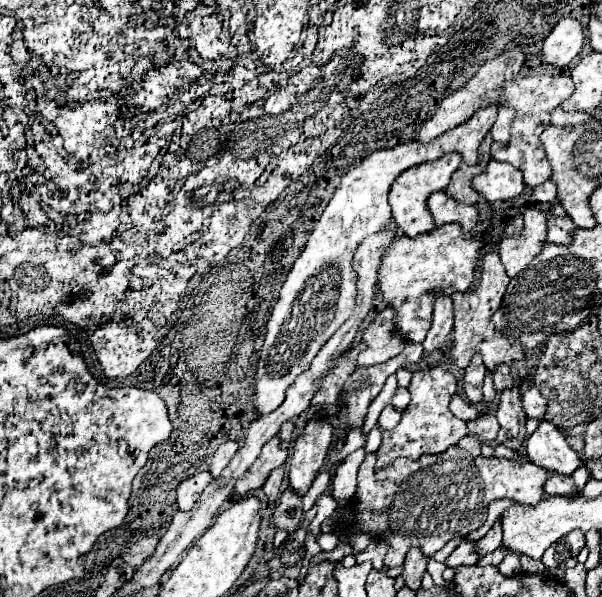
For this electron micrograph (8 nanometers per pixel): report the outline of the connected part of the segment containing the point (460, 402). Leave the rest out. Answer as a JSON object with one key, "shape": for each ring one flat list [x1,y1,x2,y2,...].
{"shape":[[456,394,456,396,452,398,452,402,450,402,450,410,452,410,458,418,462,418,464,422,474,420,474,418,480,416,480,412,478,412,472,404,468,404,464,398,460,398,458,394]]}

